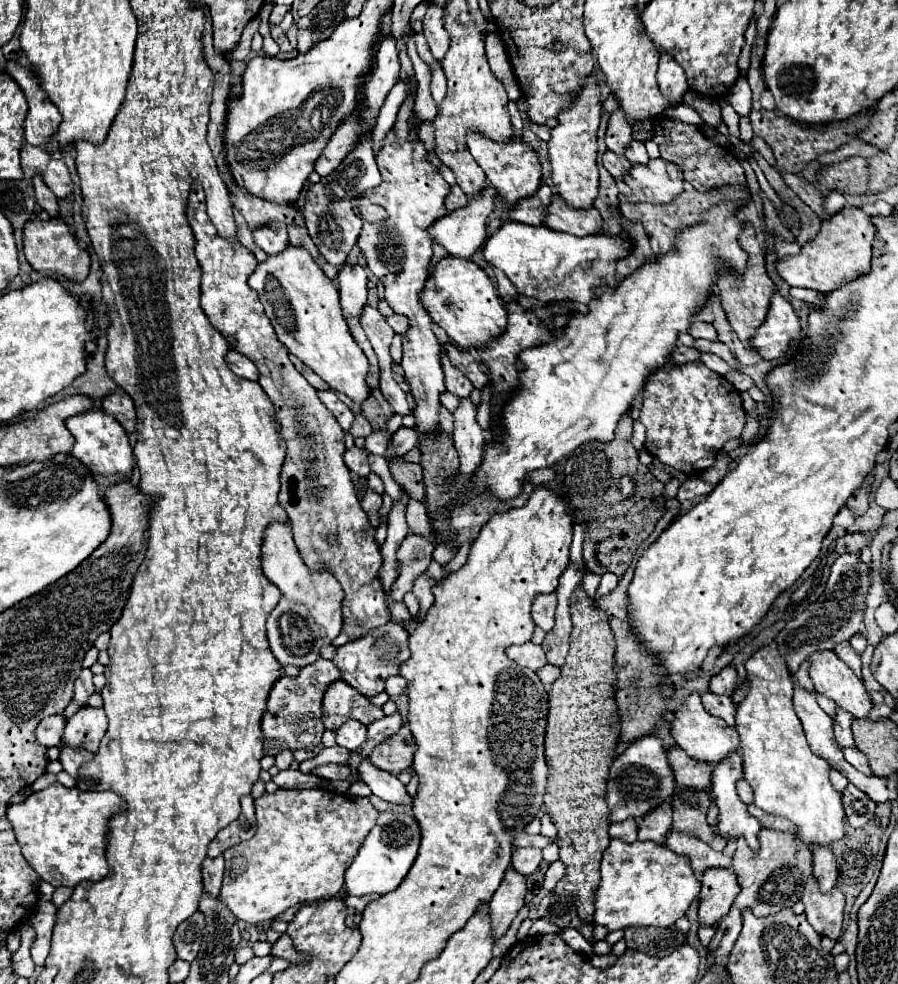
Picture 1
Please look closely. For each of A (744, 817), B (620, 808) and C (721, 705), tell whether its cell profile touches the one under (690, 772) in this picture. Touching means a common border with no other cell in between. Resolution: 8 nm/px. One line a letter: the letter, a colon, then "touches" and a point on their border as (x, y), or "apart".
A: touches (711, 777)
B: touches (670, 767)
C: apart

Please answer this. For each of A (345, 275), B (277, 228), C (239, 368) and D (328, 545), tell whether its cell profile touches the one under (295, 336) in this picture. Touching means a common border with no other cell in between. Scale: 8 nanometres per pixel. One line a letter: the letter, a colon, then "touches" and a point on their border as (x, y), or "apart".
A: touches (352, 336)
B: touches (279, 252)
C: apart
D: touches (264, 310)

